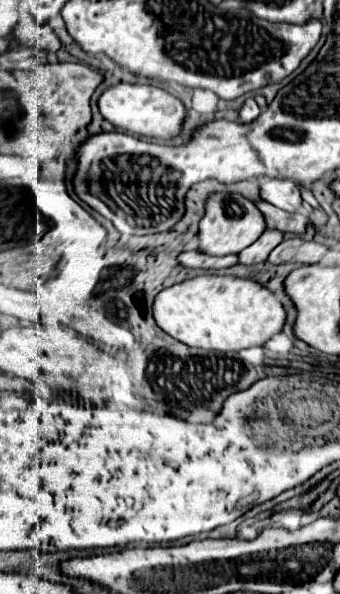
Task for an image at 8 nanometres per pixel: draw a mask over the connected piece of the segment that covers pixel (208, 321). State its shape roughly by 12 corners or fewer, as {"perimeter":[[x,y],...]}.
{"perimeter":[[197,275],[163,289],[155,321],[206,351],[238,353],[281,333],[265,285]]}

